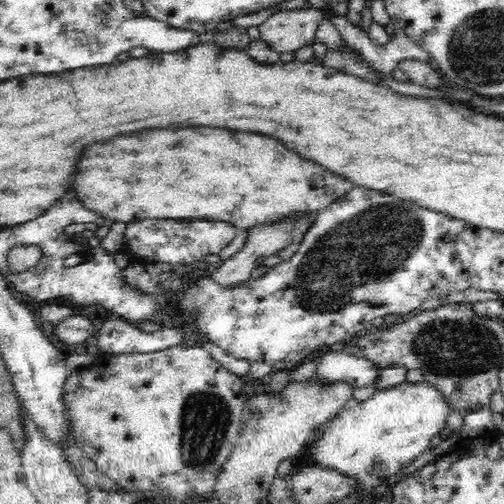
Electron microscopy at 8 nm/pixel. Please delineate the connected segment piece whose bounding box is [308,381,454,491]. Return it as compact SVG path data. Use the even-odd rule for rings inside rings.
M404 381L392 388L376 389L370 398L359 402L352 410L342 411L342 414L332 417L327 423L328 426L324 428L322 438L316 440L316 444L308 450L308 456L314 464L339 472L345 478L353 479L361 490L370 491L373 487L385 483L389 476L402 470L429 448L430 441L446 428L445 422L451 415L454 415L454 412L442 393L426 381L418 383Z

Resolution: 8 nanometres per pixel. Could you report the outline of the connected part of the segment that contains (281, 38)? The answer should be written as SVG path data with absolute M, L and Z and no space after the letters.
M312 5L306 9L278 11L258 26L260 39L274 52L295 52L315 42L318 23L328 16L326 8Z

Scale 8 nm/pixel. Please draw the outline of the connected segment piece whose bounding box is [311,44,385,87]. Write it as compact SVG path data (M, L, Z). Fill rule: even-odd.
M346 44L342 45L340 49L327 49L322 59L315 60L313 57L311 60L318 62L322 67L335 68L337 71L356 76L377 87L385 86L382 76L379 76L377 70L373 69L360 53Z

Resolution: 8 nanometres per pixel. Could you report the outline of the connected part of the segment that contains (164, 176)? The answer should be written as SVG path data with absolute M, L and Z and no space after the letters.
M188 126L138 130L134 134L116 136L108 142L94 142L82 154L84 156L80 156L72 180L72 190L84 208L109 223L131 223L144 218L224 220L236 229L246 231L287 217L289 213L319 212L354 187L352 182L300 158L272 136L232 132L226 128Z

